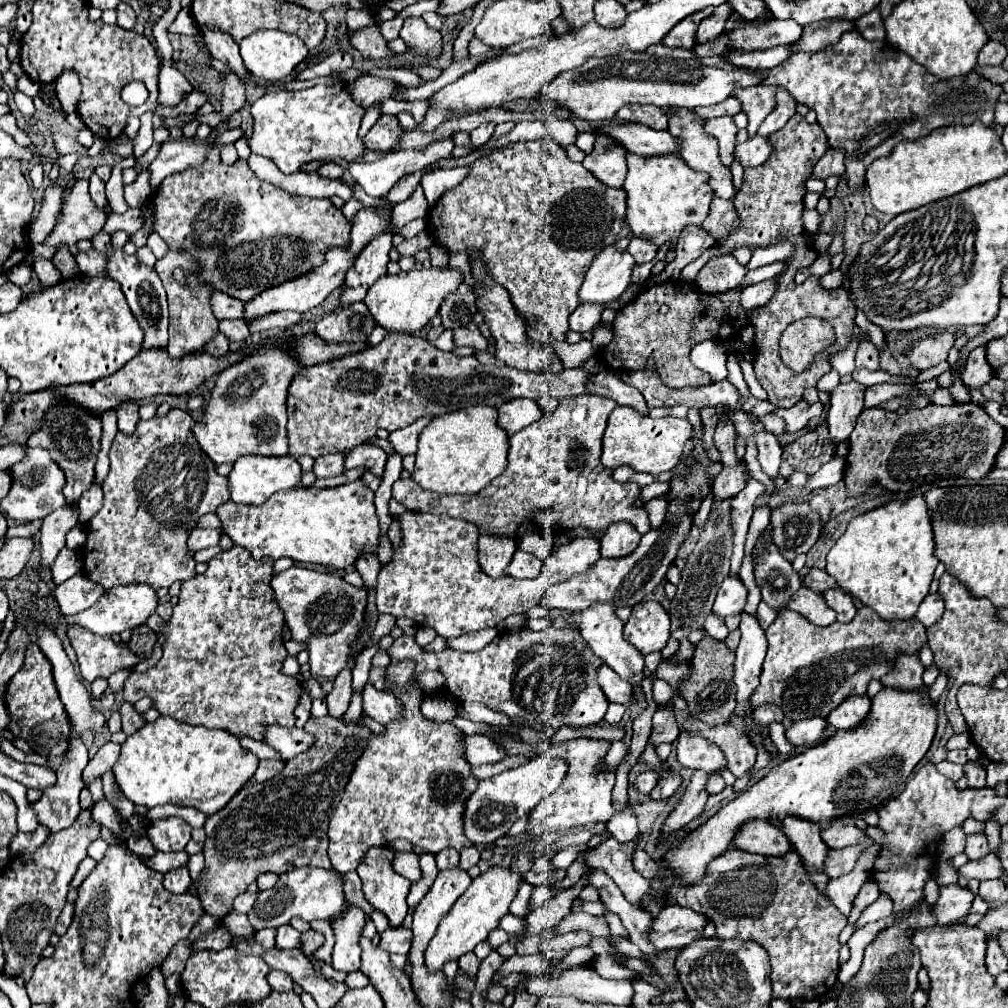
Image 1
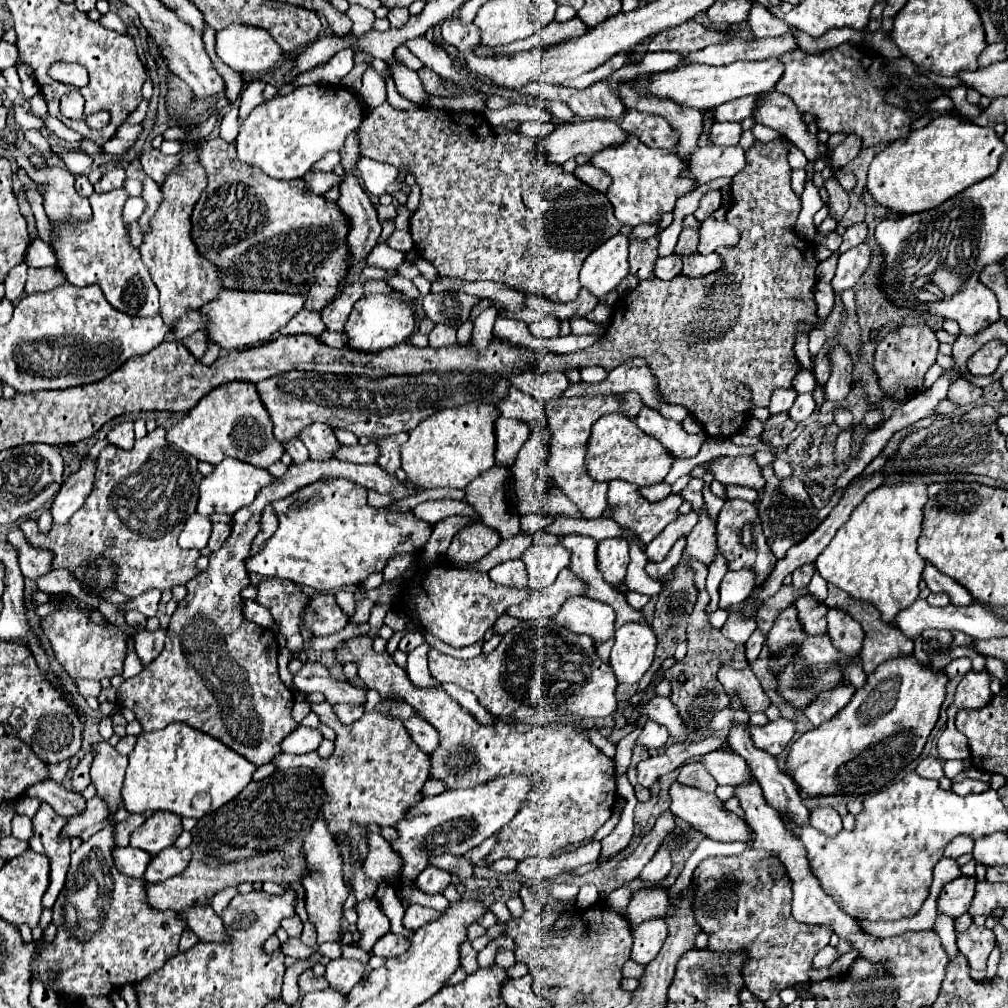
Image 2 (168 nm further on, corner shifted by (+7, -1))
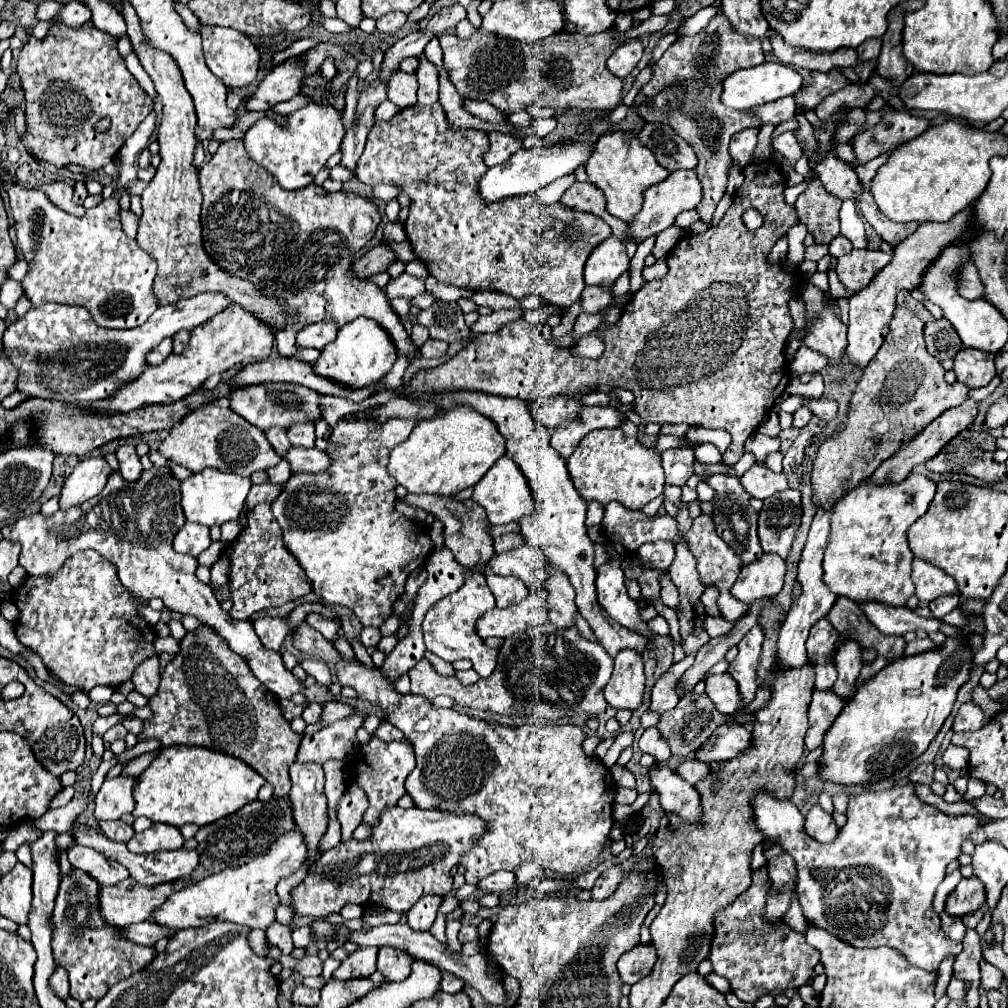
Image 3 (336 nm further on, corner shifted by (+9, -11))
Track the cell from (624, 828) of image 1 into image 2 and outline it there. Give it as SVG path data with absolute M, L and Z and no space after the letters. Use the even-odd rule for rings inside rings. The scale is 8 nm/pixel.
M746 850L738 856L714 856L706 858L696 870L696 920L702 926L702 930L708 934L708 950L730 954L730 952L744 952L746 962L742 966L742 978L744 986L762 1002L770 996L778 994L782 988L796 986L798 982L808 982L808 972L812 968L812 958L822 950L832 930L828 926L810 926L800 924L790 914L790 902L792 902L792 890L790 890L790 878L786 878L786 870L774 854L766 854L764 850Z

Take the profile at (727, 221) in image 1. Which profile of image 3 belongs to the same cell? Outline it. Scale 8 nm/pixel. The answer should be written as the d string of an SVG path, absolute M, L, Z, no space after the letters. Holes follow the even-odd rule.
M722 14L714 16L704 30L700 30L692 38L676 40L662 58L652 68L652 80L640 88L642 94L654 96L660 92L660 88L666 88L672 80L692 80L692 96L684 100L684 108L680 112L674 112L672 116L660 116L660 112L648 112L644 106L638 106L640 116L646 122L664 122L674 128L676 134L680 134L696 152L698 166L696 172L700 180L704 180L704 198L700 202L698 214L702 222L710 222L716 204L724 196L726 182L728 182L728 166L732 158L728 156L728 140L734 132L740 132L748 126L760 126L752 116L744 116L744 112L732 112L732 108L724 108L720 104L720 84L724 76L732 74L738 68L750 68L756 64L756 60L764 60L764 52L760 46L760 38L754 36L742 36L732 30L728 20L724 20Z

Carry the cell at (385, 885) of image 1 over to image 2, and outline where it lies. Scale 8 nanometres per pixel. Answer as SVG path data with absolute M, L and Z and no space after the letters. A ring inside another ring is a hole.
M374 898L358 902L356 912L358 912L356 930L360 934L360 940L356 942L356 946L362 946L362 950L372 950L374 942L390 932L390 922L382 914L382 910Z

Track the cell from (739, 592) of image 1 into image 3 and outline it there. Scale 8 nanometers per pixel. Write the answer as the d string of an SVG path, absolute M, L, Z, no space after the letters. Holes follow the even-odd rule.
M764 554L760 560L744 566L732 586L732 596L744 604L764 596L776 596L782 590L786 564L780 556Z

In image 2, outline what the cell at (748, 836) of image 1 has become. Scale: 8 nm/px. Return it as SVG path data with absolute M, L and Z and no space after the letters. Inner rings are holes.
M674 782L670 786L670 800L672 800L672 804L670 804L672 814L686 820L688 824L692 824L692 828L702 832L704 836L708 836L712 840L722 840L722 842L734 842L734 840L750 842L750 826L744 820L740 820L736 814L728 812L724 808L724 802L716 794L708 794L698 788L690 788L680 782Z

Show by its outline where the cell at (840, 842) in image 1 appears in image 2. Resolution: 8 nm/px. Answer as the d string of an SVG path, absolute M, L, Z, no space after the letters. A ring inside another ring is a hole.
M816 808L810 812L810 824L826 836L836 836L842 830L842 818L834 808Z

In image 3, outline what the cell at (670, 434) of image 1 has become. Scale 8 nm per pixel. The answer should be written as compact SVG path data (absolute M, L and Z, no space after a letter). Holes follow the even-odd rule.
M602 428L588 432L580 440L566 466L582 498L598 500L602 506L612 500L618 500L626 508L640 510L650 500L660 496L664 488L660 454L652 448L642 446L636 438L626 438L618 428Z

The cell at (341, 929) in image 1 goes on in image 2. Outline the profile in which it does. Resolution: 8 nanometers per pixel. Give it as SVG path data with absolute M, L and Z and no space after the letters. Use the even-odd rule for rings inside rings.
M338 958L332 960L326 966L326 974L324 978L328 980L330 988L338 990L340 994L346 994L352 990L352 986L356 982L360 982L364 978L364 966L358 960L346 960L346 958Z

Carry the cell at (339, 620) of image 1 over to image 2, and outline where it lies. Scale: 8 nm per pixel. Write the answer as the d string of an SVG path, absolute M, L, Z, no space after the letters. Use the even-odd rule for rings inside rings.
M318 594L308 600L304 624L314 636L328 636L346 626L346 614L340 610L332 594Z

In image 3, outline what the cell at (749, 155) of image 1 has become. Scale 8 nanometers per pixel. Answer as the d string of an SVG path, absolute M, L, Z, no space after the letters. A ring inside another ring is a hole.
M676 170L676 172L672 172L668 176L668 180L656 184L656 188L648 188L648 192L644 194L642 212L628 226L630 238L634 238L636 242L642 242L644 238L648 238L652 234L660 234L662 230L666 230L666 228L670 228L674 224L674 218L680 212L694 210L700 204L700 200L702 200L702 184L698 180L696 170Z

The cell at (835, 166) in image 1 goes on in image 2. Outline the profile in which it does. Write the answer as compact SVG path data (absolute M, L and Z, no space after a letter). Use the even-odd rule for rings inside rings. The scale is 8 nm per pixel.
M832 134L828 142L830 142L830 150L832 150L830 164L836 168L846 166L862 150L862 142L860 142L860 138L854 138L854 134Z

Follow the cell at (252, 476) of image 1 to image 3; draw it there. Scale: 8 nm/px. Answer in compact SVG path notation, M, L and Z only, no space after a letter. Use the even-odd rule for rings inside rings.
M206 468L204 472L198 472L190 476L188 480L182 480L182 508L188 522L204 524L204 526L220 526L228 520L238 520L240 512L244 510L246 496L252 488L250 478L240 478L238 474L220 472L214 468Z

